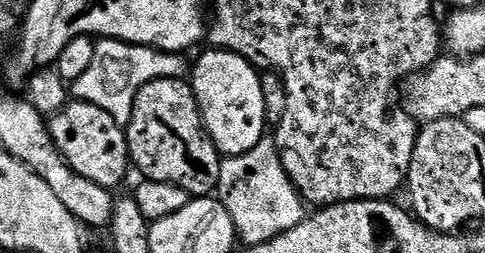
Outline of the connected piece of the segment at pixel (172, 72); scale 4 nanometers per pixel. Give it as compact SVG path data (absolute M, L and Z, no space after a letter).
M114 39L100 40L95 46L93 63L81 79L73 82L73 93L80 101L88 101L101 111L109 111L117 123L126 126L133 115L133 103L145 87L145 83L156 81L159 77L178 77L183 74L183 57L177 53L164 53L161 49L153 49L149 45L130 45L128 41Z

